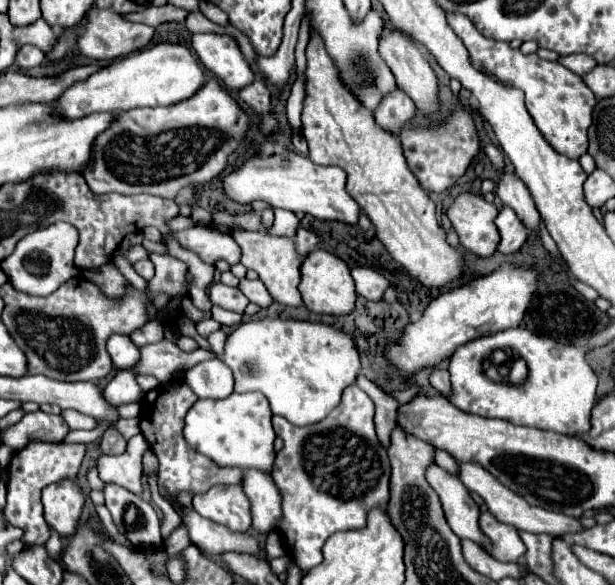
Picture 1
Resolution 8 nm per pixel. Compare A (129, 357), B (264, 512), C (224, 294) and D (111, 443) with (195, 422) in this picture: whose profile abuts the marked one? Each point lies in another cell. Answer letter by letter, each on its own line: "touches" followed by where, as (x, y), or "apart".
A: apart
B: touches (259, 470)
C: apart
D: apart

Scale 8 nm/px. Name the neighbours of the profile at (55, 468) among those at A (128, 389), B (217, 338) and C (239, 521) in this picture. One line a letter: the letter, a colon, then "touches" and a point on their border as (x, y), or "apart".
A: apart
B: apart
C: apart

